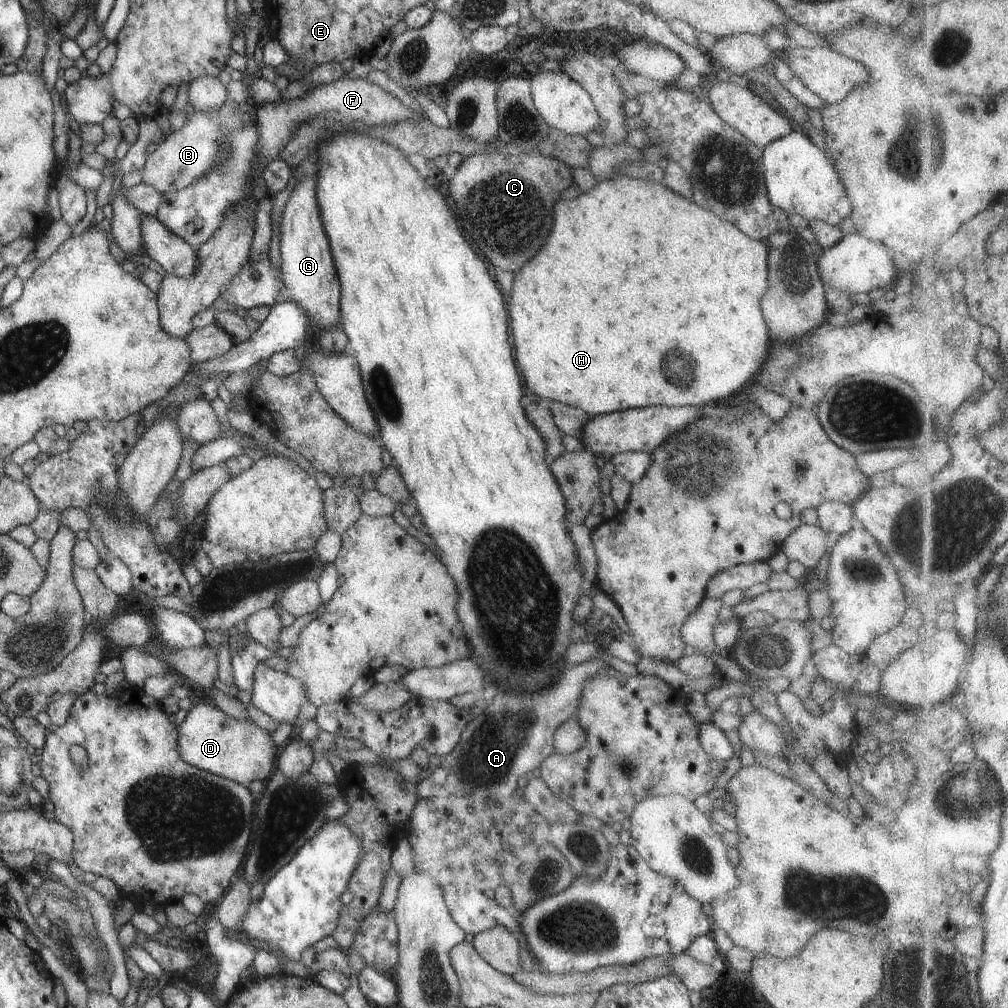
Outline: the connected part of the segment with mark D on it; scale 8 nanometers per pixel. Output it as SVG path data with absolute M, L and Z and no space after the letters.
M200 703L186 712L176 729L181 760L203 772L248 785L252 780L264 783L275 769L279 749L275 748L271 735L251 720L235 720L217 707Z

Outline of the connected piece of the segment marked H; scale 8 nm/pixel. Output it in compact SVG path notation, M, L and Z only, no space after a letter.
M617 175L608 179L598 181L595 186L588 189L587 192L582 192L573 199L559 199L553 204L553 212L555 212L555 220L553 220L553 230L545 242L545 246L537 252L537 256L533 256L519 272L512 278L511 294L507 300L507 314L509 314L510 334L513 336L513 354L515 354L515 362L517 368L523 376L523 382L527 384L527 388L531 393L537 394L542 400L548 399L550 401L557 401L563 404L581 409L590 417L609 414L609 412L625 410L633 407L649 407L653 405L680 406L680 405L694 405L703 406L715 404L717 400L735 394L737 390L741 390L747 380L751 380L754 376L758 376L762 365L768 358L769 349L771 348L768 331L760 312L759 300L766 292L768 281L766 272L767 248L765 244L761 244L759 240L754 240L740 232L733 224L726 221L721 221L715 214L704 210L689 202L687 198L681 197L679 194L672 192L668 187L665 188L662 184L656 182L649 182L638 178L629 178L628 176Z

